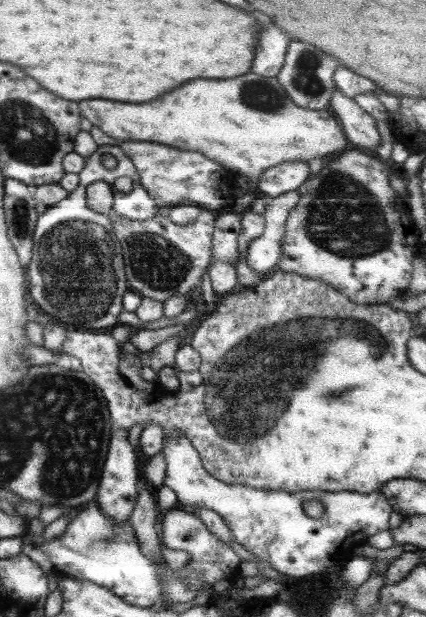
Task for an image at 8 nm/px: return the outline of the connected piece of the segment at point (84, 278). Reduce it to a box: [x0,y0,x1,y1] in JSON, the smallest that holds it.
[25,146,161,331]

